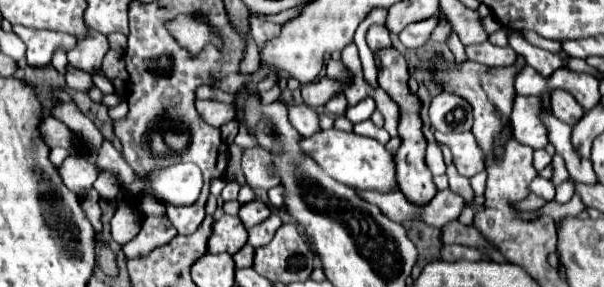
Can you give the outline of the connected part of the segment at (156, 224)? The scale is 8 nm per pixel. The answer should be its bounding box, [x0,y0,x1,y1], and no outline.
[122,217,178,259]

